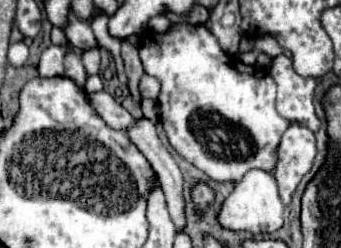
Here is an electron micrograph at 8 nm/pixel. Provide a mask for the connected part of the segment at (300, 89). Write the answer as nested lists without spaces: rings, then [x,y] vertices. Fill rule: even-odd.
[[[278,55],[272,59],[270,77],[278,85],[278,113],[290,121],[298,121],[310,127],[310,131],[316,133],[322,125],[314,109],[314,93],[318,87],[318,79],[298,75],[292,67],[290,57],[286,55]]]

